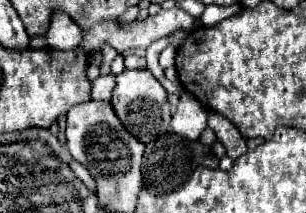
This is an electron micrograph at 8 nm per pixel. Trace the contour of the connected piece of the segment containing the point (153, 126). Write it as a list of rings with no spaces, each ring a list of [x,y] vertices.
[[[125,70],[117,74],[117,86],[113,90],[111,104],[123,122],[123,126],[133,132],[133,136],[141,142],[151,142],[157,136],[169,132],[169,104],[167,104],[167,90],[159,84],[159,80],[149,70]]]

